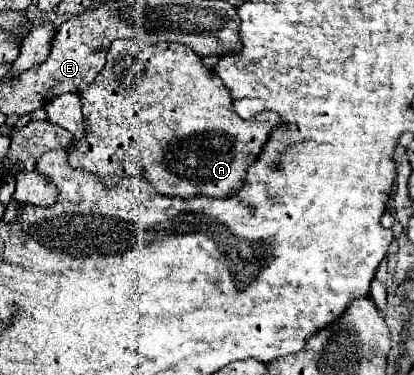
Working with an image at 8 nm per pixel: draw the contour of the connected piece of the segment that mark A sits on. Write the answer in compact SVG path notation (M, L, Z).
M120 38L114 40L108 48L108 56L106 56L106 64L102 68L102 82L92 82L90 88L86 88L80 94L82 100L82 114L84 114L84 140L78 142L70 152L70 164L72 166L80 166L86 172L98 176L106 186L114 186L118 184L120 178L126 176L142 176L146 178L152 188L162 194L162 196L180 196L184 200L194 198L194 196L210 196L210 198L226 198L226 196L236 196L238 188L242 188L244 184L244 176L246 170L250 168L250 164L254 164L254 160L258 160L262 148L266 146L266 140L270 140L270 136L274 134L274 128L282 128L282 118L276 112L260 112L258 116L250 118L250 120L242 120L240 116L236 116L236 112L230 108L230 100L228 100L228 90L224 88L222 80L208 70L200 56L190 50L190 46L186 44L178 44L178 42L156 42L156 44L140 44L134 38Z

